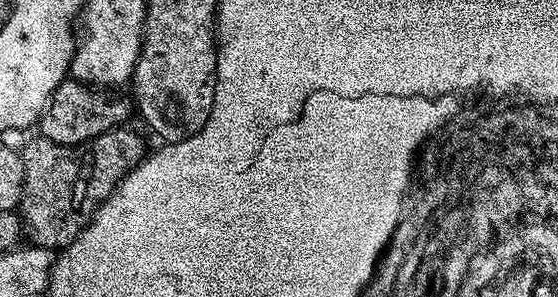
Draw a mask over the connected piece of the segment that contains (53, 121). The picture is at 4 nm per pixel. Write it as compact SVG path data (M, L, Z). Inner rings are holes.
M67 80L61 82L54 90L42 112L40 119L41 137L52 140L65 146L75 146L81 142L89 142L90 139L100 136L109 130L117 130L130 118L132 106L129 101L122 98L114 98L110 102L109 93L98 88L91 88L83 83Z

